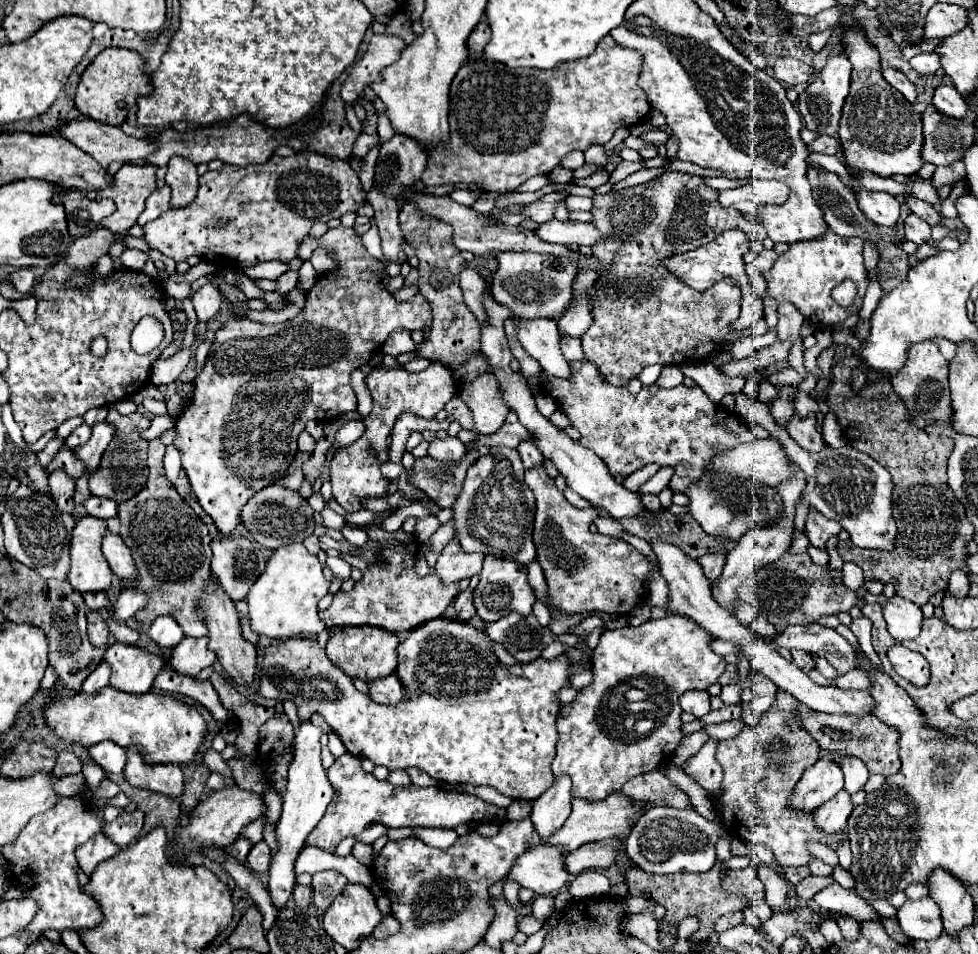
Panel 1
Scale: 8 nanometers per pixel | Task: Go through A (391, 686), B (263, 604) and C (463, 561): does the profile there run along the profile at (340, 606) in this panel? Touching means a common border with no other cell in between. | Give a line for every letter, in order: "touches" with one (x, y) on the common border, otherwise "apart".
A: apart
B: touches (321, 620)
C: touches (442, 581)

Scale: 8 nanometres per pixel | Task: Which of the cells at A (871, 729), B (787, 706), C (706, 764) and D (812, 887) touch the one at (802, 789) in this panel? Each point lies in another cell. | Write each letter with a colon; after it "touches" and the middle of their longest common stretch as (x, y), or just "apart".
A: touches (831, 753)
B: touches (796, 785)
C: apart
D: apart

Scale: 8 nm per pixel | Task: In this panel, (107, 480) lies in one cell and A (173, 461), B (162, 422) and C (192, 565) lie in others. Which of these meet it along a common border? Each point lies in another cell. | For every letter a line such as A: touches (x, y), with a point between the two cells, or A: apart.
A: apart
B: touches (143, 430)
C: touches (147, 475)

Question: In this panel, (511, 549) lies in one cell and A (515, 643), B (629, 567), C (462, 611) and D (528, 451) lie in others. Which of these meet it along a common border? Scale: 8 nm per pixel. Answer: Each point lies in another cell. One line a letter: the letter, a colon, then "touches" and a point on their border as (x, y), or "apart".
A: apart
B: touches (534, 513)
C: apart
D: touches (520, 458)

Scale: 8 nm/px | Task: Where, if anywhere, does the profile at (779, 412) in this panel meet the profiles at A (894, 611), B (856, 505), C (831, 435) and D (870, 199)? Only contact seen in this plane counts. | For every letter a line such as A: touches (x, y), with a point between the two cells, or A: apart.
A: apart
B: touches (773, 418)
C: apart
D: apart

